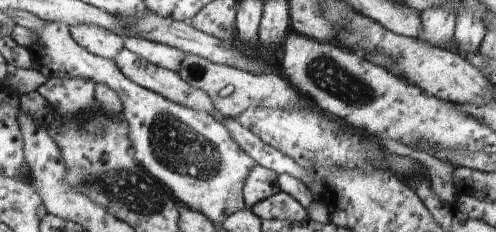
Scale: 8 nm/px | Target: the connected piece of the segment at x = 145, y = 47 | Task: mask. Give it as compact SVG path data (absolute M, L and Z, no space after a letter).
M143 36L126 37L125 46L154 65L178 72L181 69L184 57L187 55L185 51L178 47L159 43L158 41L151 41Z

